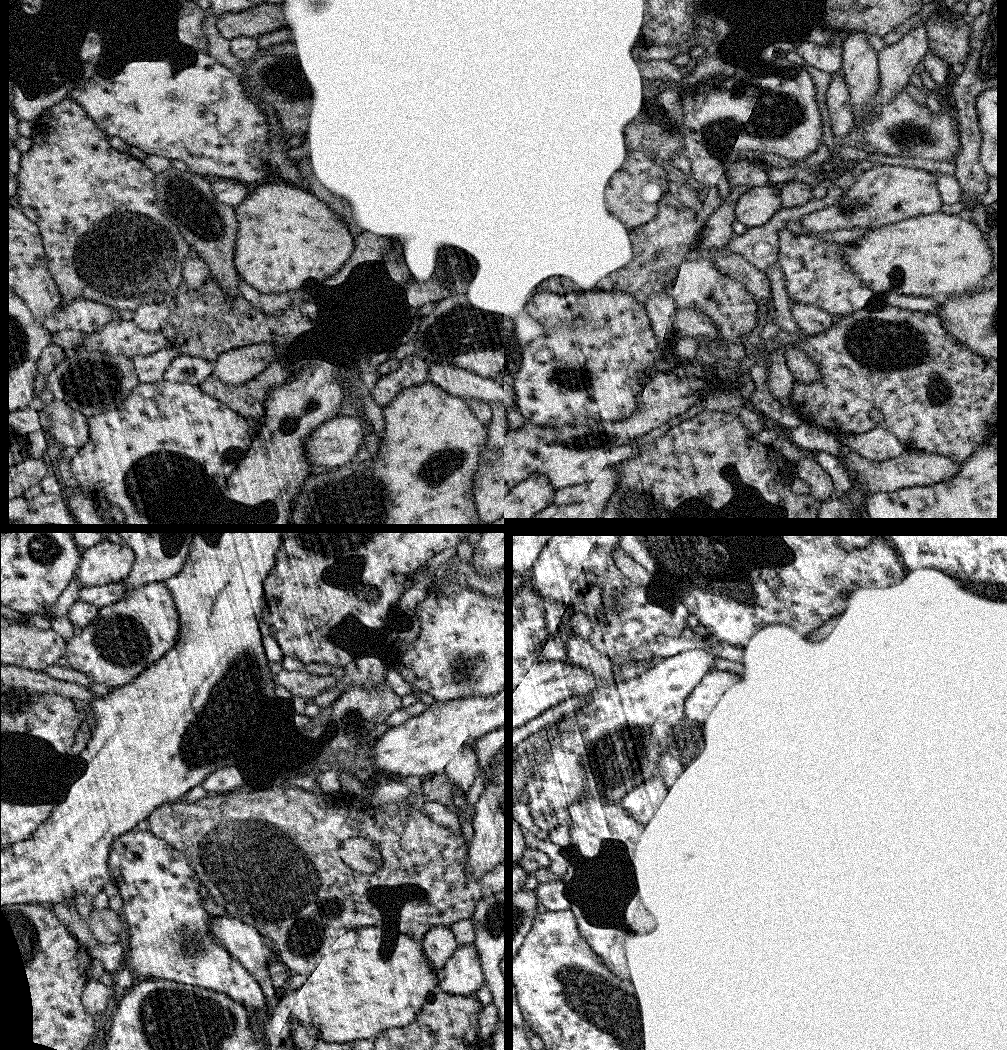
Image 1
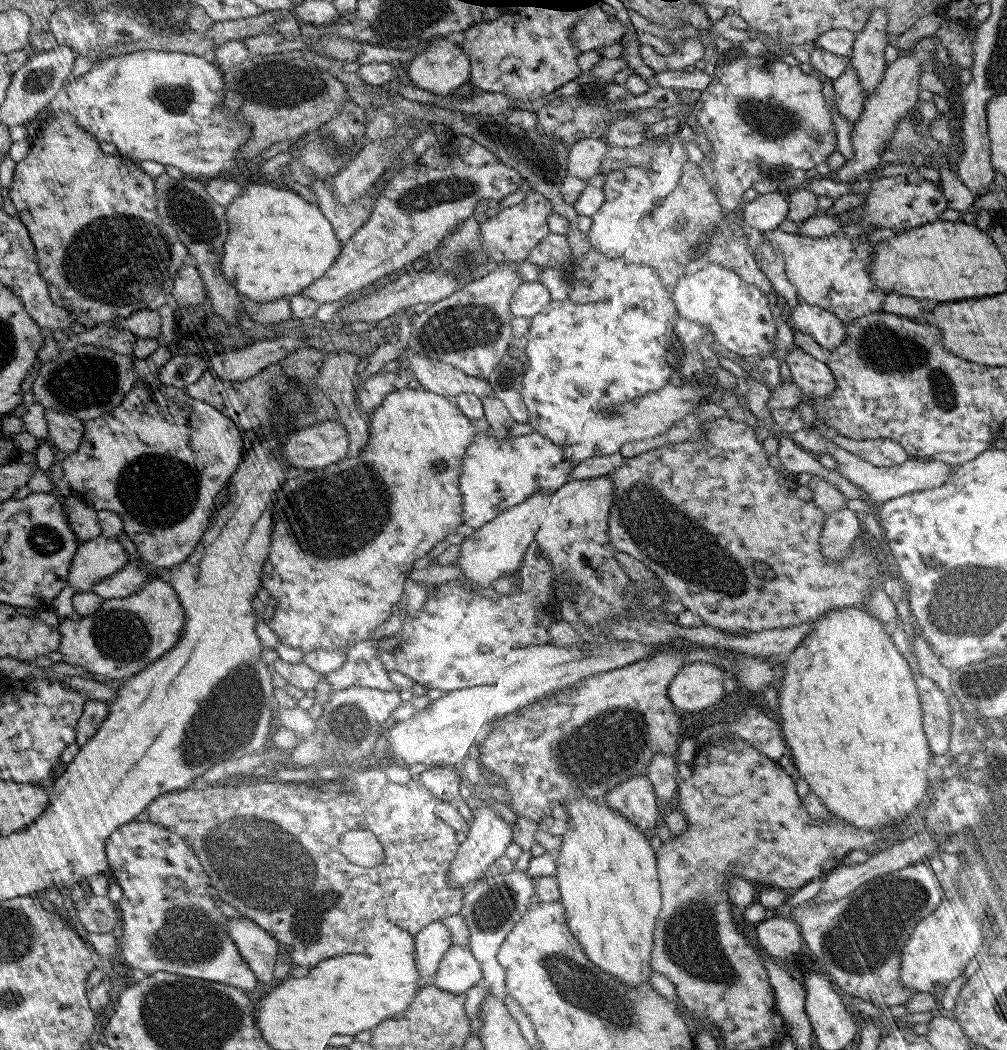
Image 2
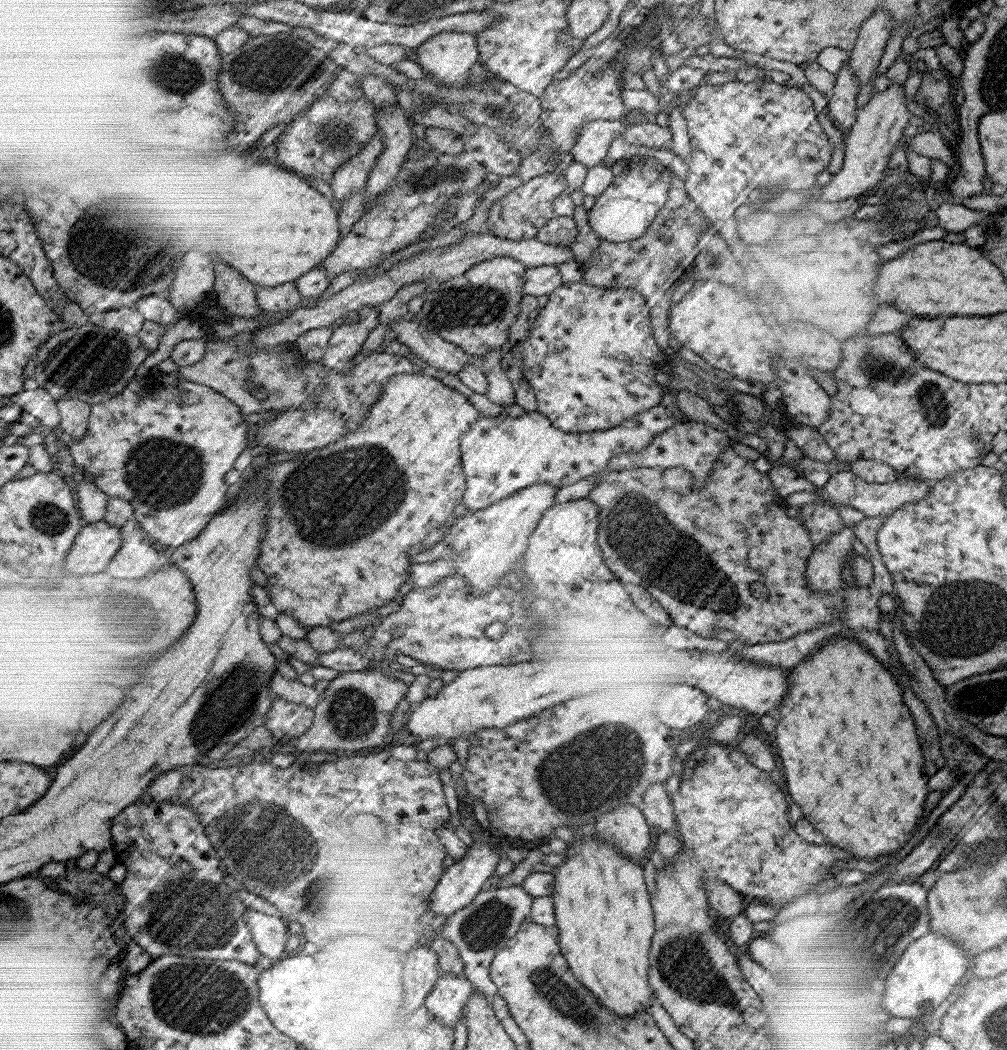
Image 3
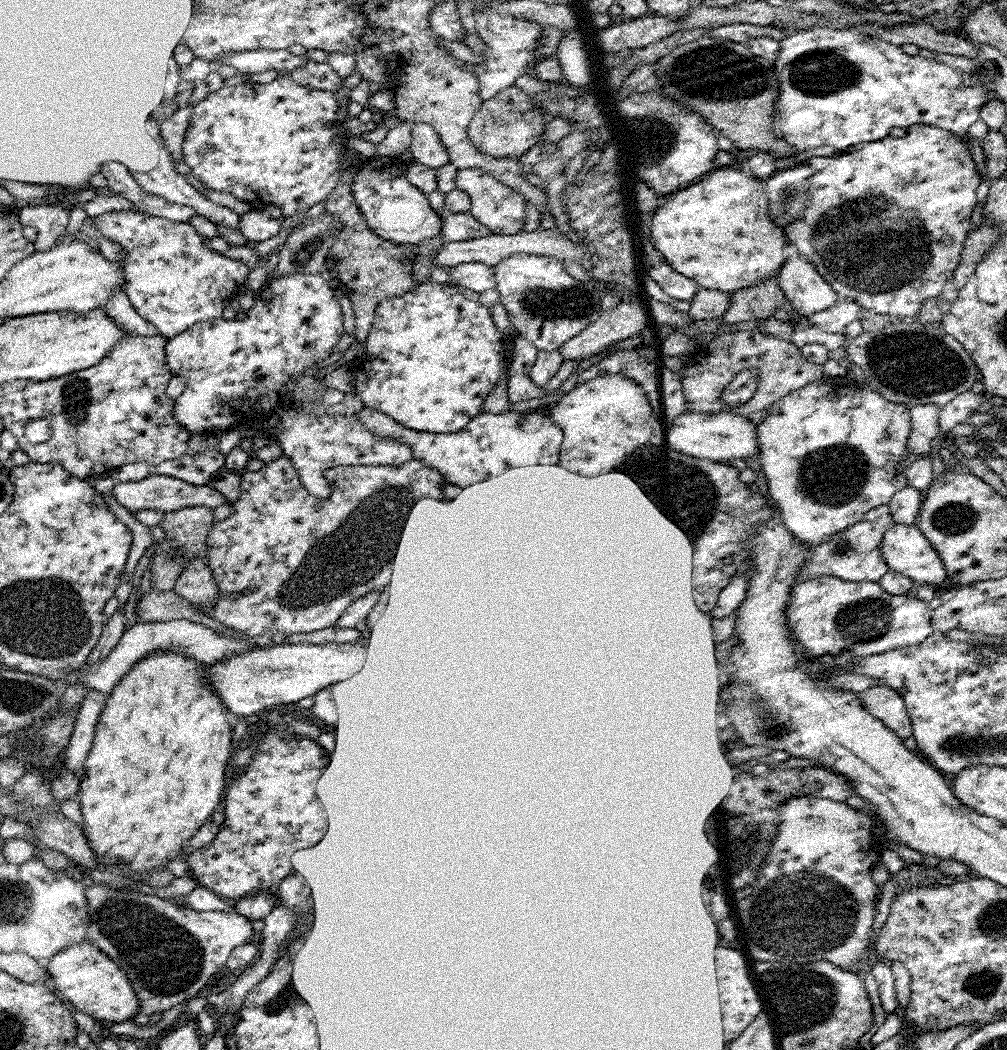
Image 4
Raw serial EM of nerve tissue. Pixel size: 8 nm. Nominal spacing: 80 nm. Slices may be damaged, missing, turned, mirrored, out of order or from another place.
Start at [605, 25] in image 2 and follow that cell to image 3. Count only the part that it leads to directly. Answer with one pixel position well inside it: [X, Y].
[587, 15]

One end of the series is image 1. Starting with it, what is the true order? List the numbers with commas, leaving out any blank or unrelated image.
1, 2, 3, 4

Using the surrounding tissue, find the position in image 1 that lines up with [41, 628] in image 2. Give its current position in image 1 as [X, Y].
[40, 634]

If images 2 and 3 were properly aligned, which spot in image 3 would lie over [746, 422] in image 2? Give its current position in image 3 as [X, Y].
[739, 441]

